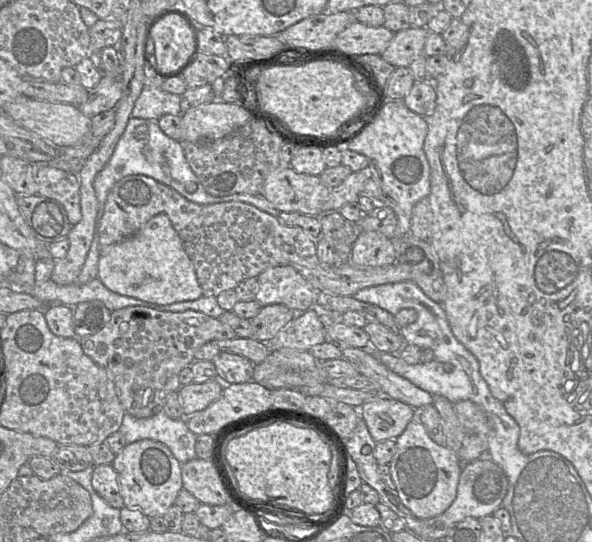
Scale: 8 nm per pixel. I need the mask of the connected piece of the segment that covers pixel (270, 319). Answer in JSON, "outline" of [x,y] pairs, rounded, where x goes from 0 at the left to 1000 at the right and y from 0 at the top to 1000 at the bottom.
{"outline":[[[478,561],[443,565],[436,579],[422,589],[427,622],[446,633],[459,633],[470,613],[486,600],[502,576]]]}

